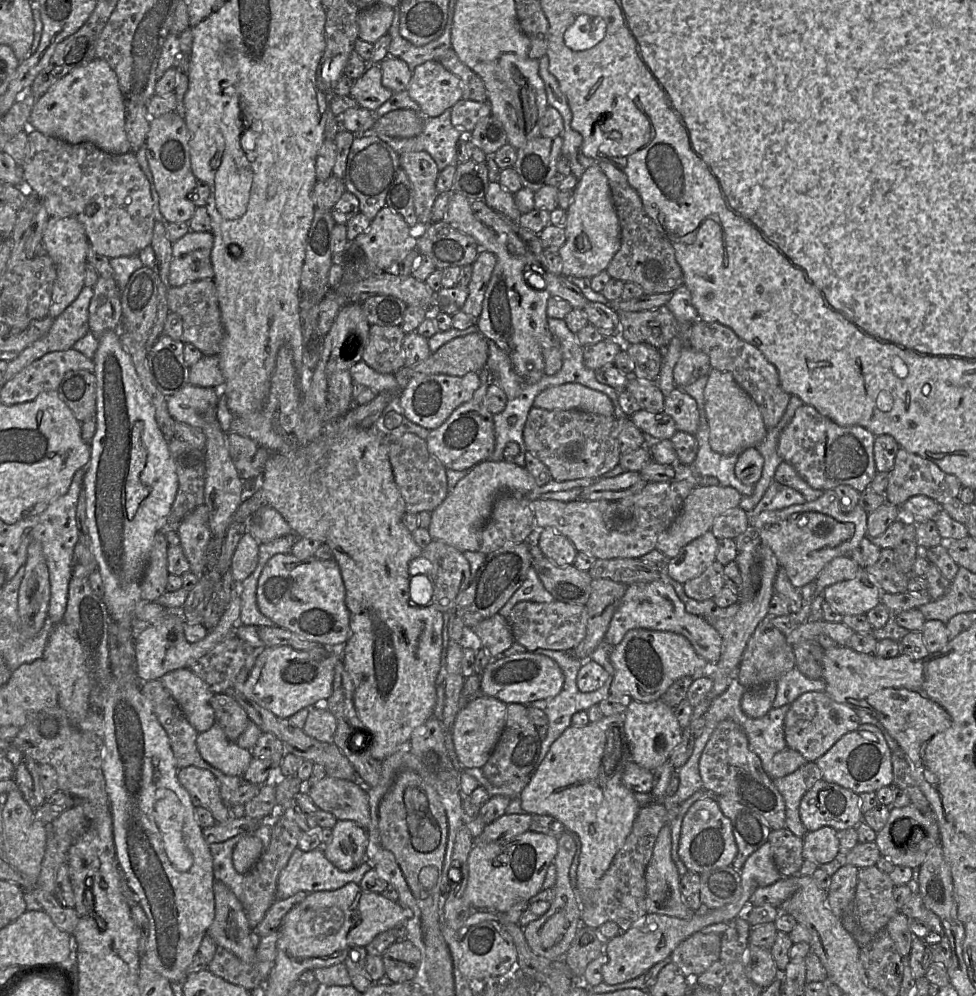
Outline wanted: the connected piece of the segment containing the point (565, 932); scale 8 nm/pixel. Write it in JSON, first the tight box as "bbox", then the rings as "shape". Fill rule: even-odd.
{"bbox":[523,832,580,960],"shape":[[[563,832],[558,837],[558,848],[553,864],[556,868],[555,896],[548,911],[538,919],[523,928],[526,941],[531,950],[549,960],[563,959],[573,941],[579,926],[580,902],[576,889],[573,890],[569,870],[575,855],[575,842],[569,832]]]}

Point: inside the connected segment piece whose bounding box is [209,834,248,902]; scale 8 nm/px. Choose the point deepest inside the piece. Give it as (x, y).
(223, 870)

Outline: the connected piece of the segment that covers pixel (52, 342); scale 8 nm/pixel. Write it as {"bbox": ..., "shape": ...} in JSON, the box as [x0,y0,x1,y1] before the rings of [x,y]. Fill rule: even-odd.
{"bbox":[4,286,94,382],"shape":[[[84,286],[78,297],[54,319],[49,331],[8,362],[4,382],[45,354],[68,350],[84,337],[90,331],[89,305],[93,293],[94,287]]]}

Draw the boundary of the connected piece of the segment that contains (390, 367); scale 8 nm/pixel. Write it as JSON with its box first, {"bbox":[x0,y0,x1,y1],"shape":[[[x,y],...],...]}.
{"bbox":[362,325,406,374],"shape":[[[370,325],[368,343],[362,355],[362,361],[375,371],[382,374],[395,374],[405,365],[403,339],[406,333],[401,325],[380,326]]]}

